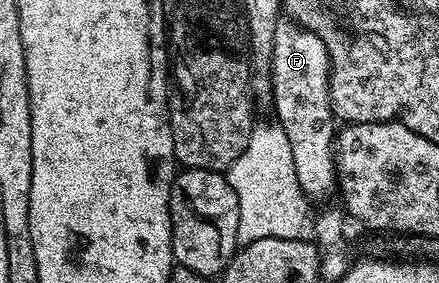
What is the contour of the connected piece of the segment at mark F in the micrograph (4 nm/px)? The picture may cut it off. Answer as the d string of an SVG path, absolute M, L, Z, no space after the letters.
M279 21L276 35L272 37L272 61L270 62L270 94L273 118L284 129L288 145L292 145L292 163L296 165L296 179L304 189L307 200L324 199L336 187L334 165L334 141L336 138L336 116L330 107L330 58L328 49L316 33L300 27L293 21Z

